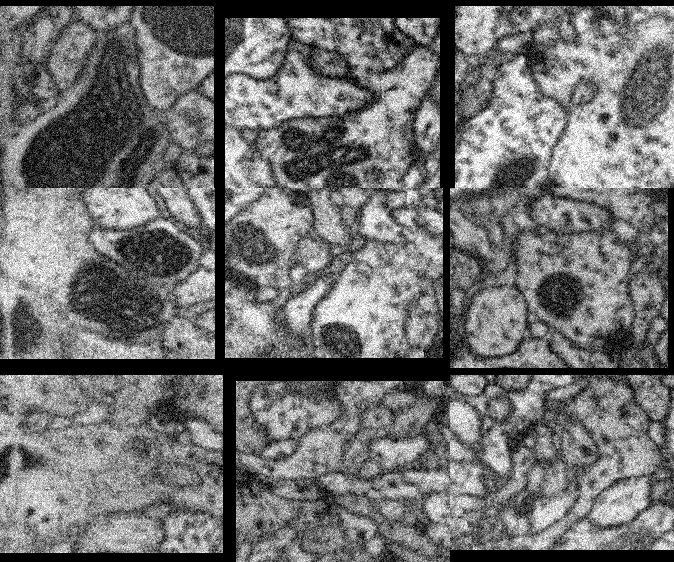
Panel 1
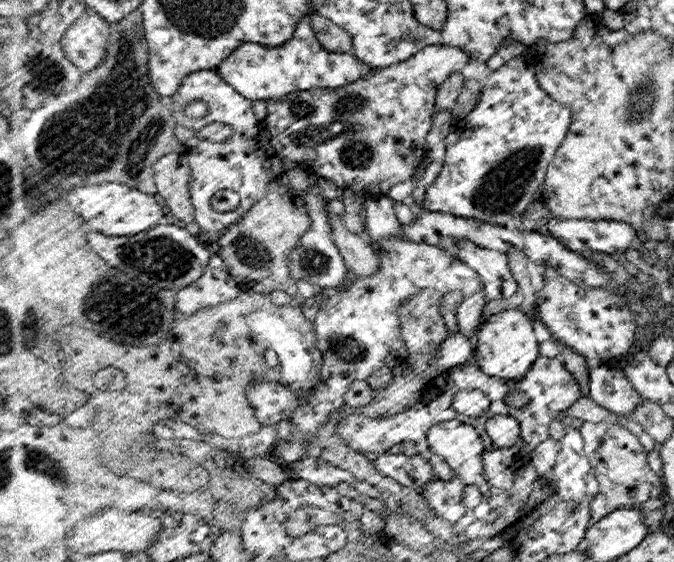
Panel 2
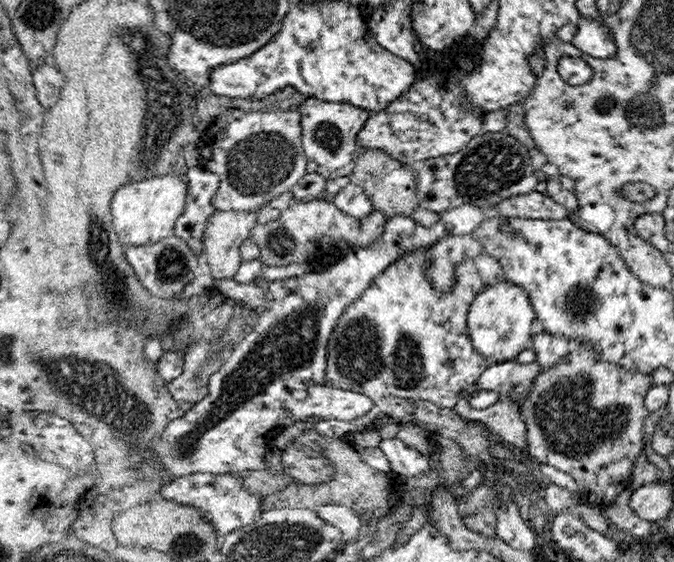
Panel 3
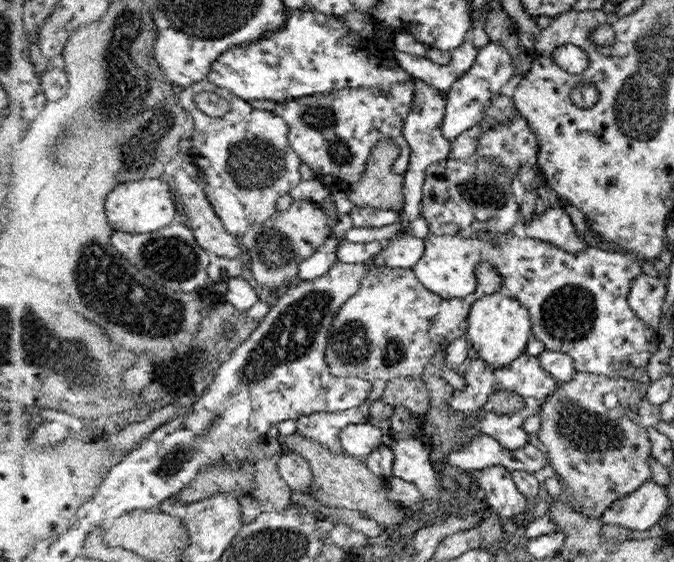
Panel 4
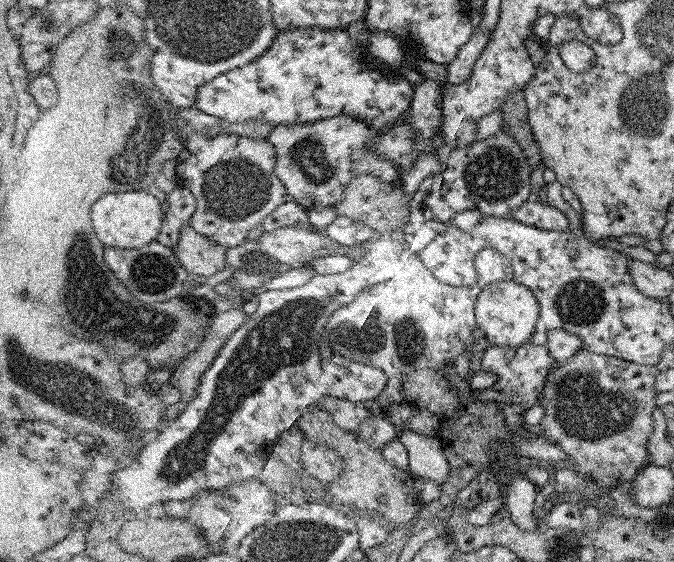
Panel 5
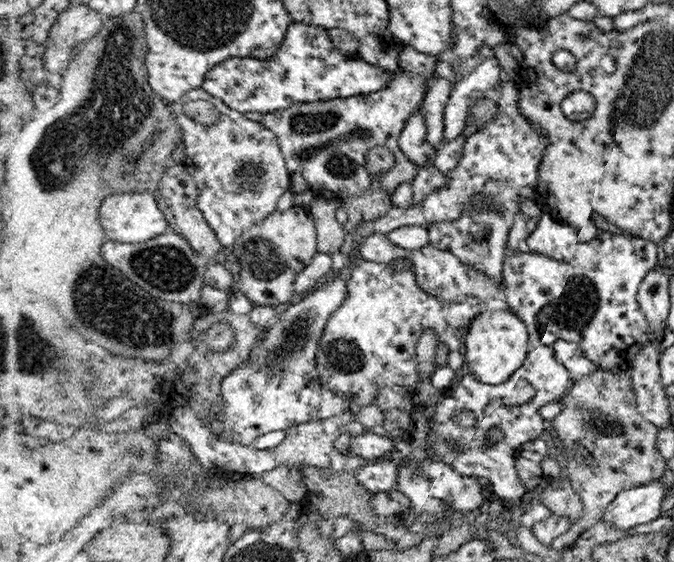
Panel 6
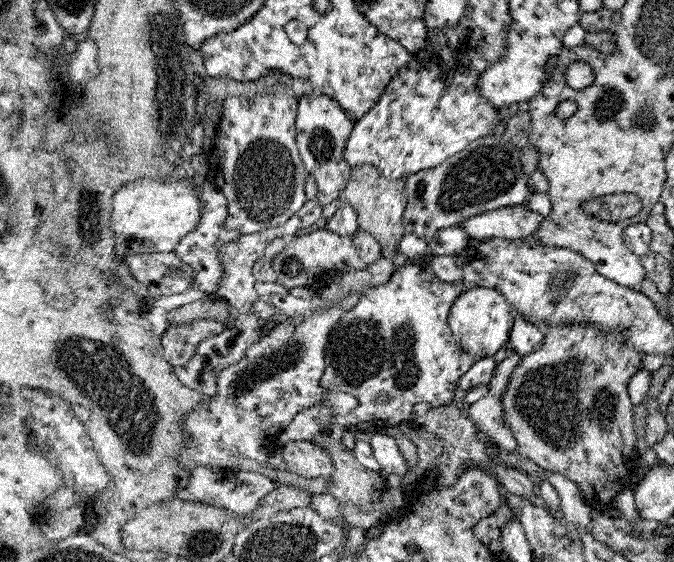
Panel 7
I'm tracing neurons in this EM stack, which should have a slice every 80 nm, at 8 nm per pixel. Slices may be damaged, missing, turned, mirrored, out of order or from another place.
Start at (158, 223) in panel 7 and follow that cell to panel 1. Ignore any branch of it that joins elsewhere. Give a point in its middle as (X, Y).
(120, 205)

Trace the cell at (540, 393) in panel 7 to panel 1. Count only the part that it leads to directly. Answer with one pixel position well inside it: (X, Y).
(608, 408)

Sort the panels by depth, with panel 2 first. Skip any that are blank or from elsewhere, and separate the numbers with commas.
2, 1, 6, 4, 5, 3, 7

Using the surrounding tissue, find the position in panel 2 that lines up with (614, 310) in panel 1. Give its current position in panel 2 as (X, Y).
(621, 329)

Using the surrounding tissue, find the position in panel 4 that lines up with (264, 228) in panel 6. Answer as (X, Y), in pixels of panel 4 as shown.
(269, 218)

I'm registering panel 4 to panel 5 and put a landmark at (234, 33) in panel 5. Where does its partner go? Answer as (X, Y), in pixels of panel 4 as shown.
(235, 6)

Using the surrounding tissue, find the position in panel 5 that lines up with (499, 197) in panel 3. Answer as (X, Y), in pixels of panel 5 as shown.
(504, 201)

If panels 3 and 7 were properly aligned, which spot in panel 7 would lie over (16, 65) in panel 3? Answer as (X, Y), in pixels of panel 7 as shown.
(46, 46)

